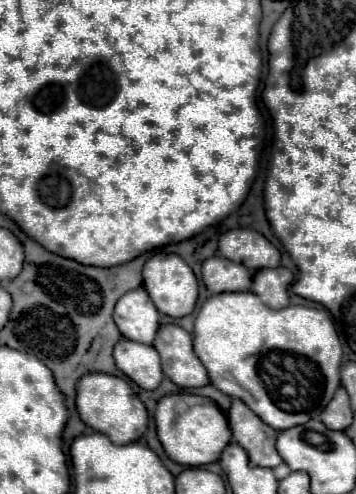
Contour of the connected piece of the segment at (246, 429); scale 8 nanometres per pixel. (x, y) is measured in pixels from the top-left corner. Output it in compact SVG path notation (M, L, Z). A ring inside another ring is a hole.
M233 400L229 410L229 428L237 444L249 452L251 464L275 468L283 464L279 452L275 450L277 430L269 428L245 402Z

